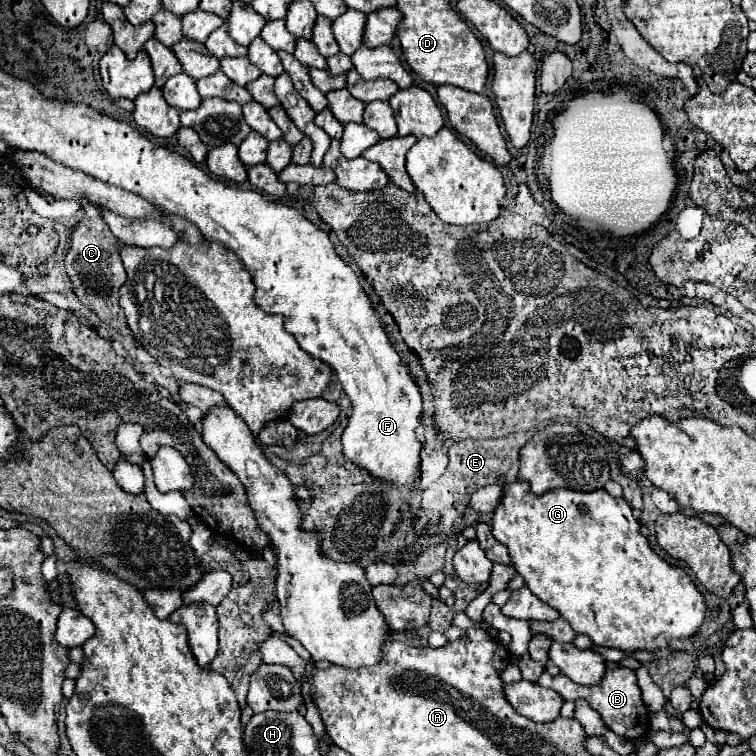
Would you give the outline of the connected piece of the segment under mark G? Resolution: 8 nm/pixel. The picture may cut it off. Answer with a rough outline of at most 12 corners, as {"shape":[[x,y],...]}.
{"shape":[[502,487],[492,535],[600,647],[692,637],[704,597],[624,499]]}

